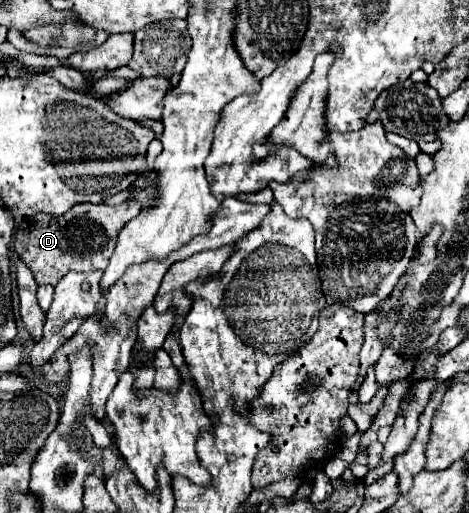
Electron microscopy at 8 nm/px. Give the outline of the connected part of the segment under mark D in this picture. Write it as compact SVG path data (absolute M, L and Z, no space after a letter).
M126 200L118 206L106 204L78 204L70 208L62 216L50 214L34 214L30 218L18 220L16 226L16 254L20 260L32 270L34 280L38 284L52 284L60 282L68 272L92 272L92 270L106 270L110 256L114 254L114 246L118 240L118 232L122 224L130 218L140 214L138 200Z

